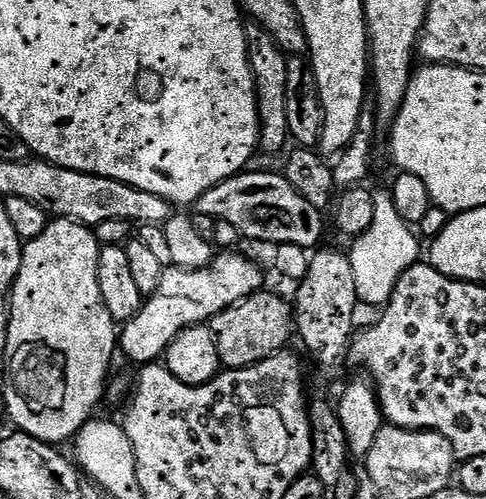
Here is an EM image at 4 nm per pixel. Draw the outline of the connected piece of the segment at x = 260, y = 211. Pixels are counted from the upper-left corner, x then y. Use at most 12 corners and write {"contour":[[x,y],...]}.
{"contour":[[240,172],[193,203],[244,239],[315,248],[324,211],[282,173]]}

